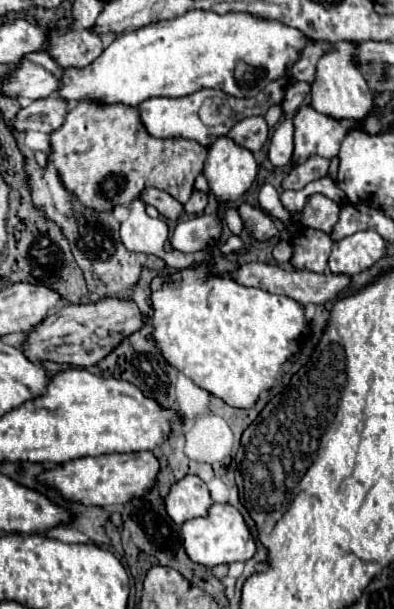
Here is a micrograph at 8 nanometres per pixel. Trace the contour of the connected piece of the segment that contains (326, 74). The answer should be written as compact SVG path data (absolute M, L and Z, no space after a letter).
M329 51L317 65L317 79L311 85L311 107L315 111L331 115L335 119L355 119L361 121L373 111L373 97L369 87L353 63L351 51Z

